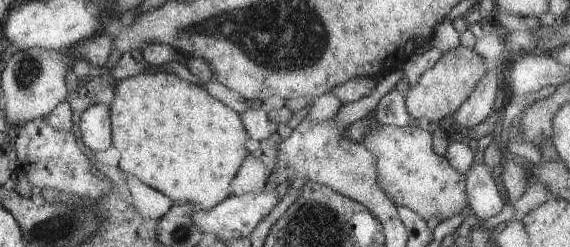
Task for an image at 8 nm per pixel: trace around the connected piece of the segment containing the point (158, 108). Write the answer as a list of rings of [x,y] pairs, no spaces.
[[[152,72],[139,73],[137,76],[129,77],[128,79],[117,82],[115,88],[116,95],[114,96],[113,102],[110,104],[112,146],[120,152],[118,166],[124,173],[127,175],[135,175],[140,181],[161,191],[177,204],[185,202],[197,205],[195,206],[197,211],[211,210],[214,206],[217,206],[217,204],[231,196],[231,181],[238,173],[244,158],[249,154],[249,151],[245,148],[245,140],[248,138],[248,132],[246,131],[242,118],[238,112],[233,111],[230,107],[223,104],[223,102],[213,98],[199,85],[190,83],[174,74],[168,74],[166,72],[159,72],[157,74],[153,74]]]

